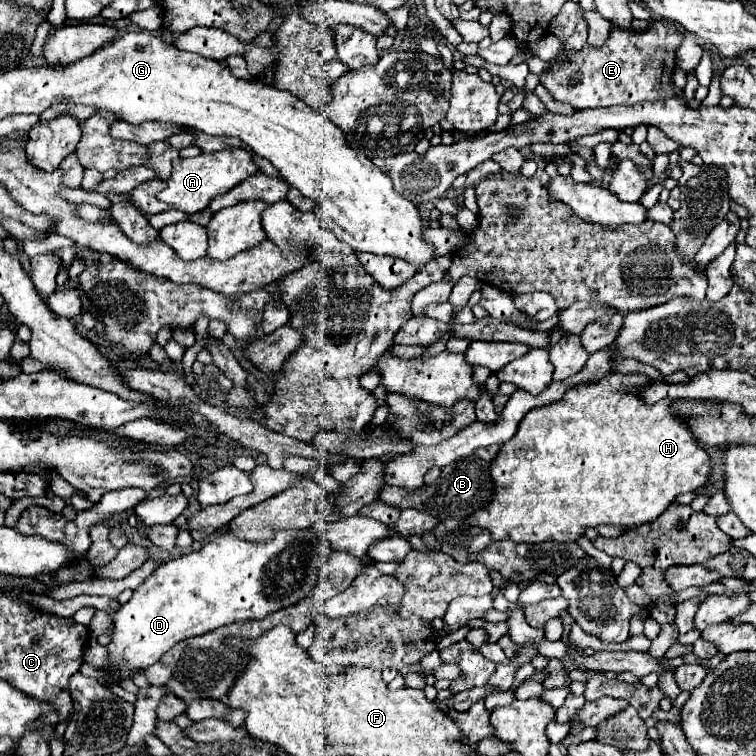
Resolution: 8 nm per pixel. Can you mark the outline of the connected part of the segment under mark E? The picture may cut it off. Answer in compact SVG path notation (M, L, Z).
M656 21L650 25L646 33L636 33L636 31L618 31L616 27L612 29L608 41L604 47L594 49L594 47L584 47L580 53L566 49L568 53L568 63L554 63L550 65L550 71L540 75L540 83L552 93L556 101L568 103L574 109L596 109L596 107L610 107L610 105L634 105L640 101L658 101L658 99L668 99L674 97L674 87L672 87L672 73L676 67L676 49L682 43L684 35L670 23Z

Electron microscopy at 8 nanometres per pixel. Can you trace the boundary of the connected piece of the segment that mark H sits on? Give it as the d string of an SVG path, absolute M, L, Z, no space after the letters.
M608 373L606 377L602 377L598 383L584 383L580 387L570 389L562 401L540 407L540 409L532 409L518 427L518 433L512 437L512 441L504 443L496 455L496 459L490 465L490 475L492 475L492 483L494 483L494 495L492 495L492 503L488 503L488 507L482 507L480 511L472 513L468 517L470 525L478 525L480 529L488 529L492 541L500 541L500 539L510 539L514 543L542 543L542 541L576 541L584 535L584 531L588 527L598 527L598 525L642 525L648 521L654 521L680 493L688 493L694 491L698 487L702 487L708 481L708 473L710 473L710 459L708 453L698 447L696 439L692 437L690 429L686 427L686 423L672 409L672 401L662 401L656 405L646 405L642 403L640 397L636 397L630 389L642 383L650 383L650 379L646 375L622 375L622 373Z

